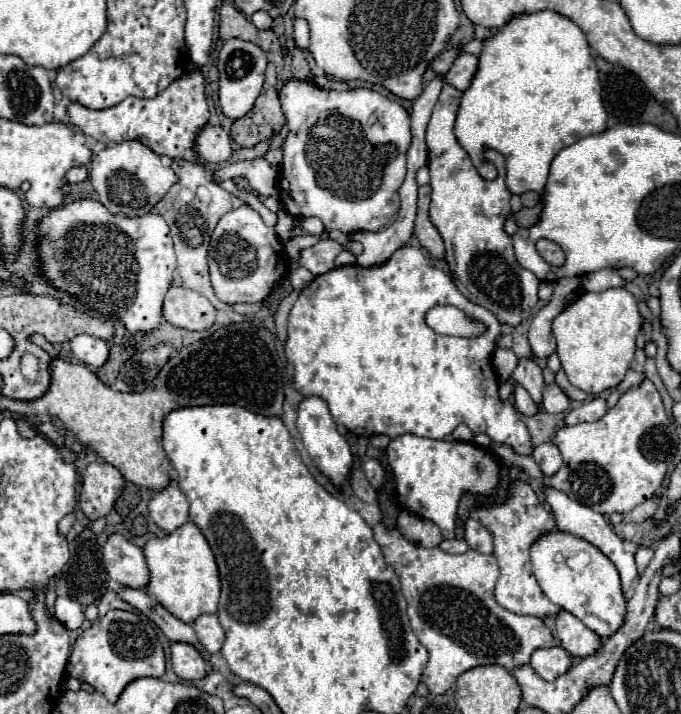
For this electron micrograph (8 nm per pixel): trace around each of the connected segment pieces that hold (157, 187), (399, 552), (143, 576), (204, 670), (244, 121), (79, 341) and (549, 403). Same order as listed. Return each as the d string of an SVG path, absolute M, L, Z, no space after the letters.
M124 141L108 145L98 155L94 155L90 181L94 191L98 193L98 201L112 215L144 217L170 191L170 187L178 183L178 175L170 167L164 167L160 155L156 155L140 141Z
M378 523L372 527L376 543L382 547L386 563L396 571L402 583L402 593L408 601L408 617L410 625L418 637L418 641L428 649L428 665L422 673L422 681L428 685L432 695L442 695L448 691L456 679L478 665L502 665L506 671L514 671L522 665L530 663L530 655L536 649L550 649L556 645L552 631L544 625L544 621L528 615L516 615L500 607L492 595L496 579L498 579L498 563L494 555L482 555L474 549L468 549L462 555L450 555L440 547L418 547L410 543L398 529L388 529Z
M120 533L112 535L104 545L104 567L110 579L130 589L146 589L150 569L140 547L124 539Z
M176 643L172 645L172 669L180 681L200 681L208 675L210 665L192 645Z
M268 65L266 71L266 81L260 97L254 103L254 109L244 115L242 119L232 123L230 137L240 145L240 147L254 147L256 143L272 137L274 133L280 131L284 123L284 113L276 89L278 77L272 65Z
M80 335L80 337L74 337L70 341L72 345L72 353L76 359L80 359L82 363L86 363L90 369L100 369L108 357L110 357L110 345L102 339L96 339L96 337L90 337L90 335Z
M550 383L544 387L542 397L542 409L548 413L564 413L570 407L570 399L562 393L562 389L556 383Z

